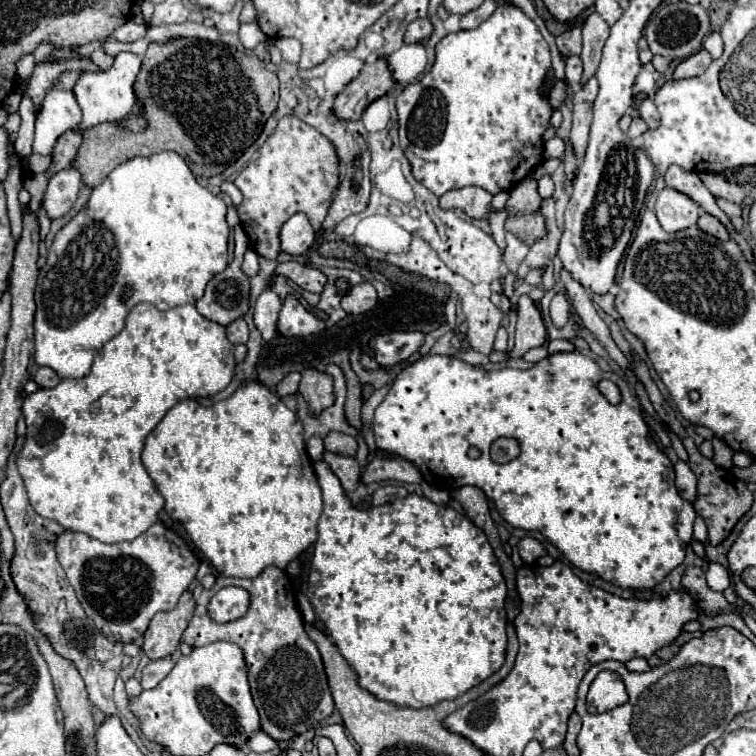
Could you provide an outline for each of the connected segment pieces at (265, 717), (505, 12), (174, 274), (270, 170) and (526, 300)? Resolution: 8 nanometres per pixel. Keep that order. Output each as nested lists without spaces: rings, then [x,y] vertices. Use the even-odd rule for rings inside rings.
[[[267,567],[255,579],[237,579],[237,577],[219,575],[211,589],[205,589],[199,583],[193,589],[193,595],[195,595],[195,601],[197,601],[197,609],[195,609],[195,615],[189,621],[181,641],[191,645],[191,647],[203,647],[203,645],[209,645],[209,643],[215,643],[215,641],[231,641],[231,643],[237,643],[241,647],[241,651],[245,655],[245,663],[247,663],[251,695],[253,695],[253,701],[259,709],[261,727],[263,727],[265,733],[269,733],[275,741],[287,741],[297,733],[305,733],[315,721],[319,721],[319,723],[325,721],[333,713],[335,705],[333,705],[333,697],[331,697],[331,691],[329,691],[329,683],[327,683],[327,675],[325,675],[325,669],[323,669],[321,655],[317,651],[317,645],[305,633],[305,621],[303,621],[303,617],[297,609],[291,579],[283,569]],[[225,585],[241,585],[243,589],[249,589],[251,607],[249,607],[247,615],[243,615],[241,619],[237,619],[233,623],[215,623],[207,615],[207,605],[209,605],[209,599],[213,597],[213,593],[217,593],[217,589],[223,589]]]
[[[511,3],[499,5],[495,9],[495,13],[489,19],[485,19],[477,29],[457,31],[457,33],[445,35],[435,45],[435,63],[433,63],[431,71],[425,73],[419,81],[407,85],[401,91],[401,95],[397,97],[399,141],[401,141],[401,149],[405,151],[405,155],[409,157],[409,161],[413,165],[413,175],[417,177],[417,181],[421,181],[433,193],[445,195],[449,189],[461,189],[465,185],[481,185],[489,193],[499,193],[499,191],[509,191],[513,185],[517,185],[521,179],[525,179],[543,161],[543,133],[549,127],[551,107],[549,107],[547,99],[541,97],[539,87],[541,87],[541,79],[545,79],[549,67],[551,67],[549,45],[545,43],[537,25],[519,7],[513,7]]]
[[[163,151],[163,153],[155,153],[149,157],[135,157],[119,167],[115,167],[107,179],[97,185],[89,197],[89,203],[85,205],[85,209],[81,209],[55,237],[53,245],[51,245],[51,253],[55,257],[47,257],[47,267],[41,269],[39,279],[37,279],[37,287],[35,287],[35,303],[37,303],[37,313],[35,313],[35,363],[37,365],[45,365],[51,367],[59,377],[85,377],[91,371],[91,363],[95,359],[95,353],[101,351],[101,347],[113,339],[117,333],[121,333],[121,329],[125,327],[125,317],[129,313],[129,309],[133,309],[137,303],[147,301],[153,303],[157,309],[165,311],[177,305],[185,305],[185,303],[195,303],[203,297],[205,285],[207,281],[221,273],[227,267],[227,241],[229,241],[229,225],[225,221],[225,213],[227,207],[221,201],[221,197],[213,195],[211,191],[207,191],[203,185],[197,183],[197,179],[193,177],[193,173],[189,171],[185,159],[181,155],[177,155],[175,151]],[[111,257],[113,265],[107,267],[107,259]]]
[[[295,115],[279,119],[273,135],[259,147],[259,157],[251,161],[233,181],[243,193],[237,213],[249,237],[251,249],[265,259],[279,255],[279,229],[293,213],[305,213],[315,231],[331,207],[333,193],[339,187],[339,157],[335,145],[317,129]]]
[[[529,295],[519,297],[517,313],[519,313],[519,319],[517,319],[517,331],[515,331],[515,347],[507,351],[509,359],[523,357],[529,349],[541,347],[548,339],[541,313]]]

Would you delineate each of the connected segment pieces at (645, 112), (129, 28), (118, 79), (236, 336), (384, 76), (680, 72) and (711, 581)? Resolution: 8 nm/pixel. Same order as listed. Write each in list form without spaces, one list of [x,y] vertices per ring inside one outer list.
[[[645,99],[639,105],[639,115],[649,125],[649,129],[655,129],[659,125],[659,113],[657,113],[657,107],[655,107],[655,103],[651,99]]]
[[[127,21],[127,23],[123,23],[121,27],[117,27],[111,37],[117,39],[117,41],[139,41],[139,39],[145,37],[145,31],[147,31],[147,29],[145,29],[143,25]]]
[[[119,53],[115,57],[115,63],[109,71],[101,71],[101,73],[85,73],[73,93],[75,93],[75,99],[79,103],[79,107],[83,109],[83,121],[75,127],[77,133],[83,133],[99,123],[105,123],[105,121],[117,121],[121,117],[125,117],[125,113],[129,113],[129,109],[133,107],[135,103],[135,91],[133,91],[133,83],[135,83],[135,77],[141,69],[141,57],[139,55],[133,55],[133,53]]]
[[[237,319],[237,321],[233,321],[231,325],[227,325],[225,331],[227,331],[227,339],[229,339],[233,345],[247,343],[247,339],[249,339],[249,329],[247,329],[247,323],[245,323],[243,319]]]
[[[381,57],[373,65],[365,65],[357,79],[353,79],[333,103],[333,115],[337,119],[349,121],[357,119],[361,105],[371,103],[373,99],[385,95],[393,87],[393,75],[387,69],[387,61]]]
[[[701,49],[693,55],[689,55],[687,59],[683,59],[677,67],[675,67],[675,73],[673,73],[673,79],[685,79],[685,77],[695,77],[697,73],[703,73],[711,63],[711,55]]]
[[[711,563],[709,569],[707,569],[707,585],[713,589],[713,591],[723,591],[729,587],[729,573],[723,565],[719,563]]]

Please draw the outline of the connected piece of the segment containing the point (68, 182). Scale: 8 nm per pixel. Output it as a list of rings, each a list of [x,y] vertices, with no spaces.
[[[73,167],[49,177],[47,191],[45,191],[45,205],[43,205],[47,209],[49,219],[67,215],[77,199],[79,189],[81,189],[81,175]]]

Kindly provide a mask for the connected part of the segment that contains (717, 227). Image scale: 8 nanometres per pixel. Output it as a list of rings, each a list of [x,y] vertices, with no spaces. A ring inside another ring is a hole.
[[[703,213],[699,217],[699,229],[705,231],[705,233],[709,233],[709,235],[713,235],[713,237],[717,237],[717,239],[723,239],[723,241],[729,239],[729,231],[713,215],[709,215],[709,213]]]

